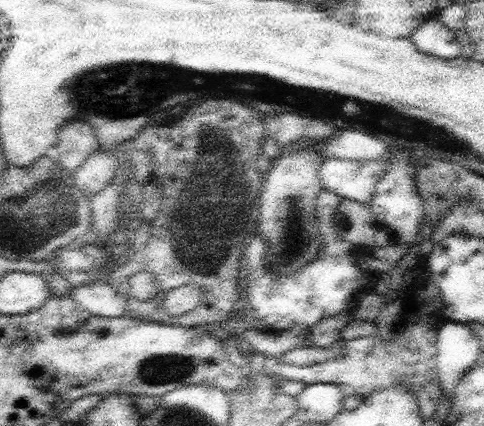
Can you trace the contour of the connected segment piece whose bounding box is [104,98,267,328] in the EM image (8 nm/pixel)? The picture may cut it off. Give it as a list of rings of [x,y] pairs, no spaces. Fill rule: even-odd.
[[[206,99],[201,101],[194,101],[188,104],[188,109],[176,122],[170,122],[170,124],[158,124],[158,126],[146,126],[146,134],[144,130],[140,131],[138,138],[134,139],[135,142],[135,151],[138,150],[142,152],[144,150],[151,150],[154,156],[154,168],[152,168],[151,179],[157,180],[161,184],[161,189],[163,190],[162,203],[159,206],[158,212],[154,220],[150,221],[150,226],[152,230],[150,232],[150,238],[147,240],[147,243],[140,250],[136,249],[127,249],[127,254],[125,259],[121,262],[120,265],[114,267],[104,282],[108,282],[109,285],[114,286],[118,292],[122,295],[128,297],[128,310],[132,314],[132,318],[148,322],[163,323],[164,325],[177,325],[180,327],[218,327],[220,325],[229,324],[233,315],[237,312],[239,305],[241,305],[241,289],[238,288],[240,277],[239,277],[239,267],[241,266],[241,259],[244,256],[248,244],[251,242],[251,239],[254,236],[254,230],[256,230],[256,210],[258,210],[258,204],[256,204],[256,198],[262,194],[263,184],[265,183],[265,177],[258,172],[258,162],[260,157],[263,154],[262,146],[264,144],[264,138],[267,136],[264,121],[259,117],[261,116],[261,111],[258,109],[252,108],[243,102],[238,102],[237,100],[228,100],[228,99]],[[149,271],[160,280],[160,290],[161,292],[150,301],[141,302],[137,299],[134,299],[130,295],[130,278],[138,272]],[[197,284],[200,289],[202,289],[202,301],[196,308],[191,311],[186,312],[182,316],[176,316],[172,318],[168,311],[164,309],[163,302],[164,297],[167,292],[174,288],[179,288],[181,286]]]

